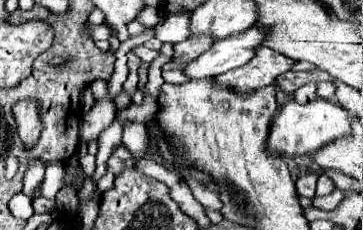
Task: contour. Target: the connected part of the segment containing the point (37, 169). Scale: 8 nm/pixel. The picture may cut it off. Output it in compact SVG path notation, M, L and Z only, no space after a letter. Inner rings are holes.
M32 159L30 167L24 173L24 193L32 197L32 191L36 189L36 185L44 179L44 165L40 159Z

